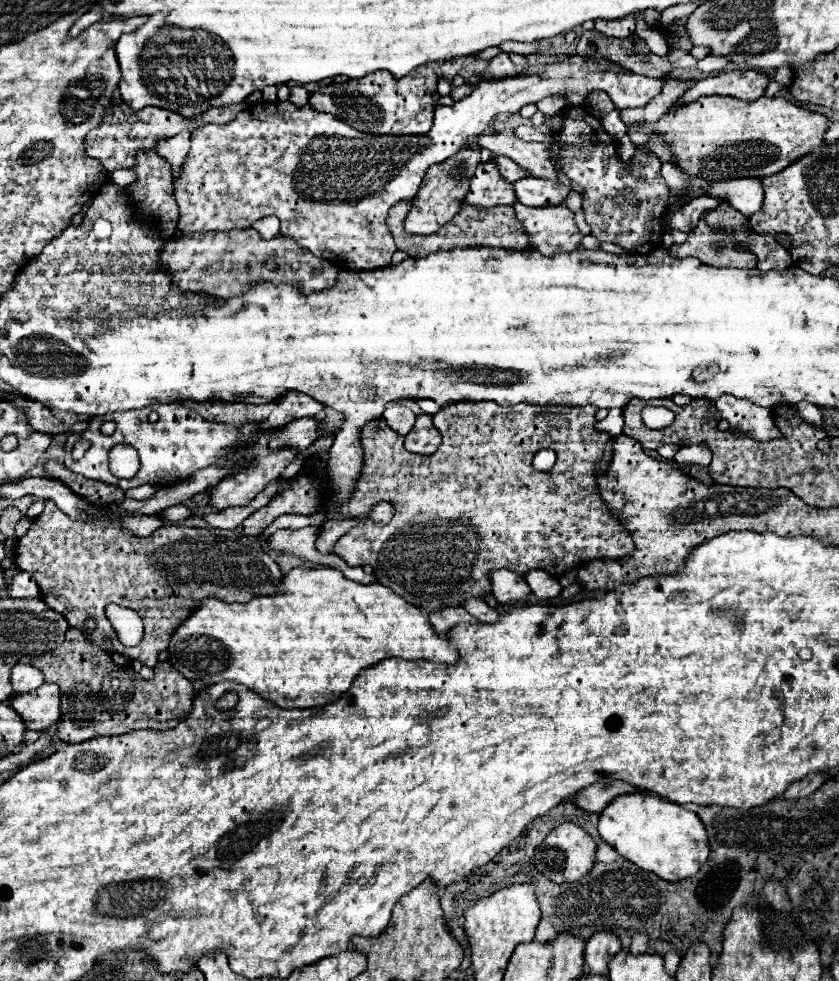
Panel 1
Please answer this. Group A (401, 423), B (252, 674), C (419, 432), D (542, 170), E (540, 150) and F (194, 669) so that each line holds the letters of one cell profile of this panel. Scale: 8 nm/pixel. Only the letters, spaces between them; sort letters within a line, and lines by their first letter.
A
B F
C
D E

